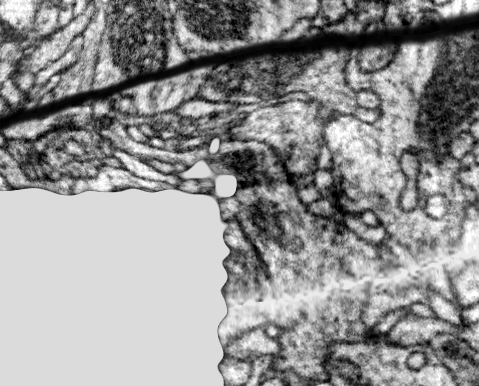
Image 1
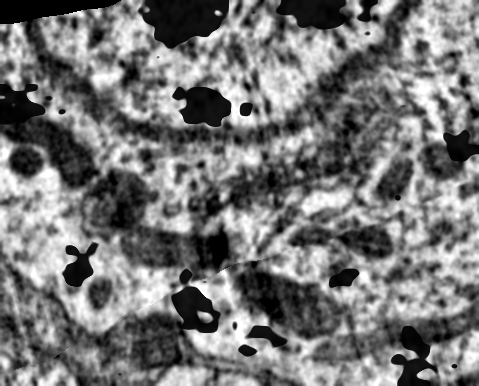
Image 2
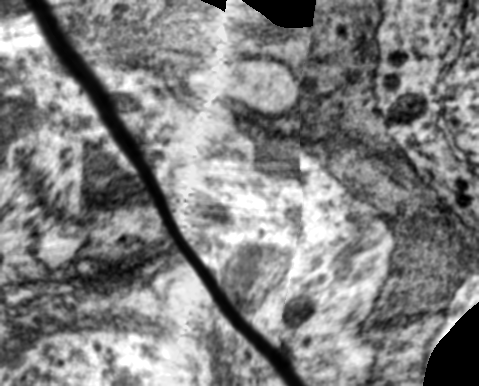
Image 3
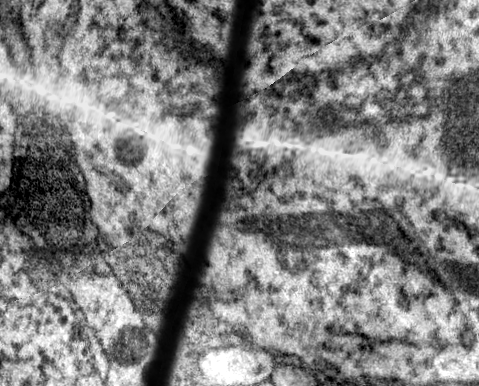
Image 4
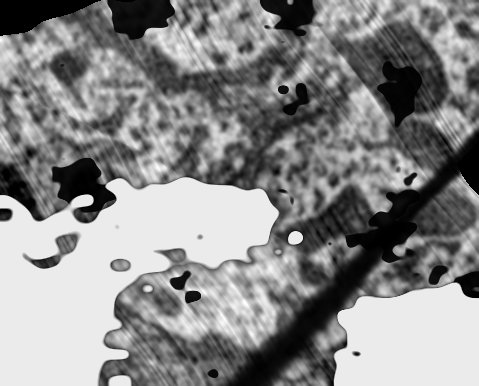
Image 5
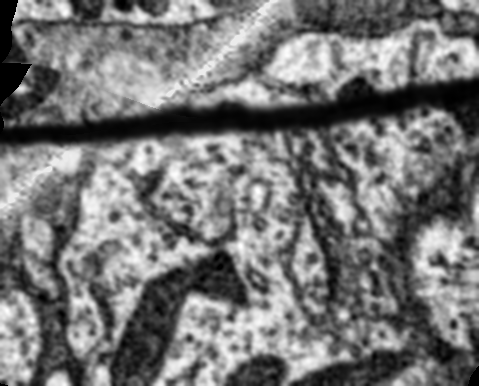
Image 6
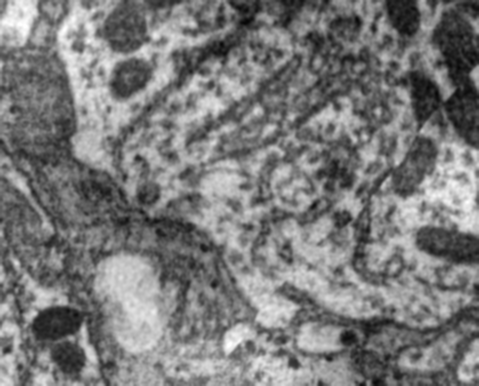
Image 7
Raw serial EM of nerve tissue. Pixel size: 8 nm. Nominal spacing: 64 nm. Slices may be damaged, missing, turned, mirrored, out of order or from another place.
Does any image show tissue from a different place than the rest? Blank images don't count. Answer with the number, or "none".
1

